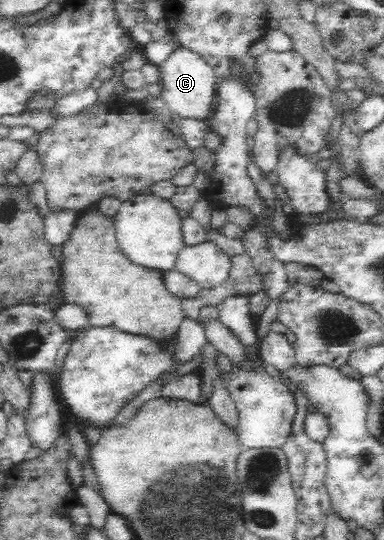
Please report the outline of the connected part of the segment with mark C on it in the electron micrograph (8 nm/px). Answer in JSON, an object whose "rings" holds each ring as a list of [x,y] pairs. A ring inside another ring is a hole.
{"rings":[[[178,46],[171,51],[164,61],[160,62],[160,85],[162,92],[158,95],[172,113],[183,117],[194,117],[206,120],[213,108],[214,95],[218,78],[214,68],[198,52],[190,47]]]}

